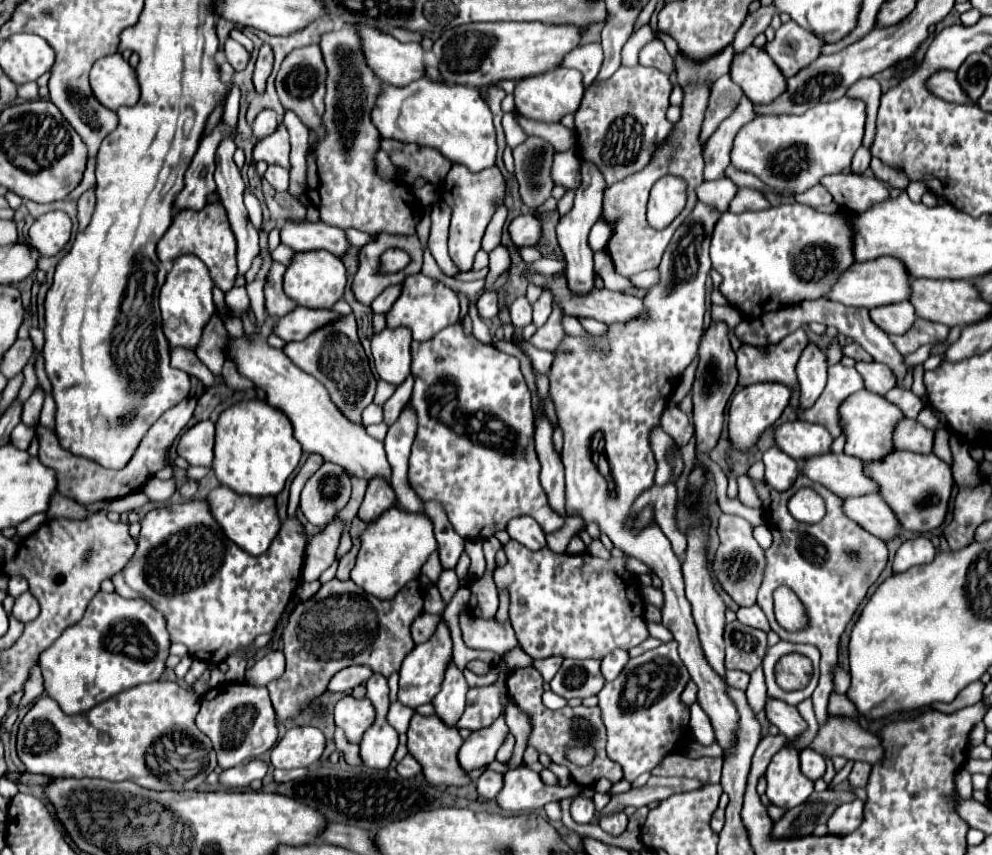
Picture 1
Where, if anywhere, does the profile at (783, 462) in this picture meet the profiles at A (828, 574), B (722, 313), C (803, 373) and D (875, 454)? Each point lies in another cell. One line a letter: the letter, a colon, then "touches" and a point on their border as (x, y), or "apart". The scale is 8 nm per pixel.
A: touches (776, 489)
B: apart
C: apart
D: apart

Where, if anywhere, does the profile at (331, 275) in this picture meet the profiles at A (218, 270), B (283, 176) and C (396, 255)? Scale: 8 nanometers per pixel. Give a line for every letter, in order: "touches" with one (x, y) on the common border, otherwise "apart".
A: apart
B: apart
C: apart

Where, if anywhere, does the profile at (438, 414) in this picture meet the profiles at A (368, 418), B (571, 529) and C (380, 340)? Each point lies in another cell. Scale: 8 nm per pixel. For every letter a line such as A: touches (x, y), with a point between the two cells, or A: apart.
A: apart
B: touches (559, 529)
C: touches (410, 356)

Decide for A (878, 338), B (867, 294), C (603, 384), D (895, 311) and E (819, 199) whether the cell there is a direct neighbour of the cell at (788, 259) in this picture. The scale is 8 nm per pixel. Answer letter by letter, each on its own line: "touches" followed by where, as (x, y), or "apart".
A: touches (783, 307)
B: touches (839, 278)
C: touches (710, 241)
D: apart
E: touches (803, 204)

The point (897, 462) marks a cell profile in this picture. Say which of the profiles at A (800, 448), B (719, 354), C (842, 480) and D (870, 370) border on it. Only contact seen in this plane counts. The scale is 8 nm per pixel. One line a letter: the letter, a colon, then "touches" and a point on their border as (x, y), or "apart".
A: apart
B: apart
C: touches (871, 478)
D: apart

